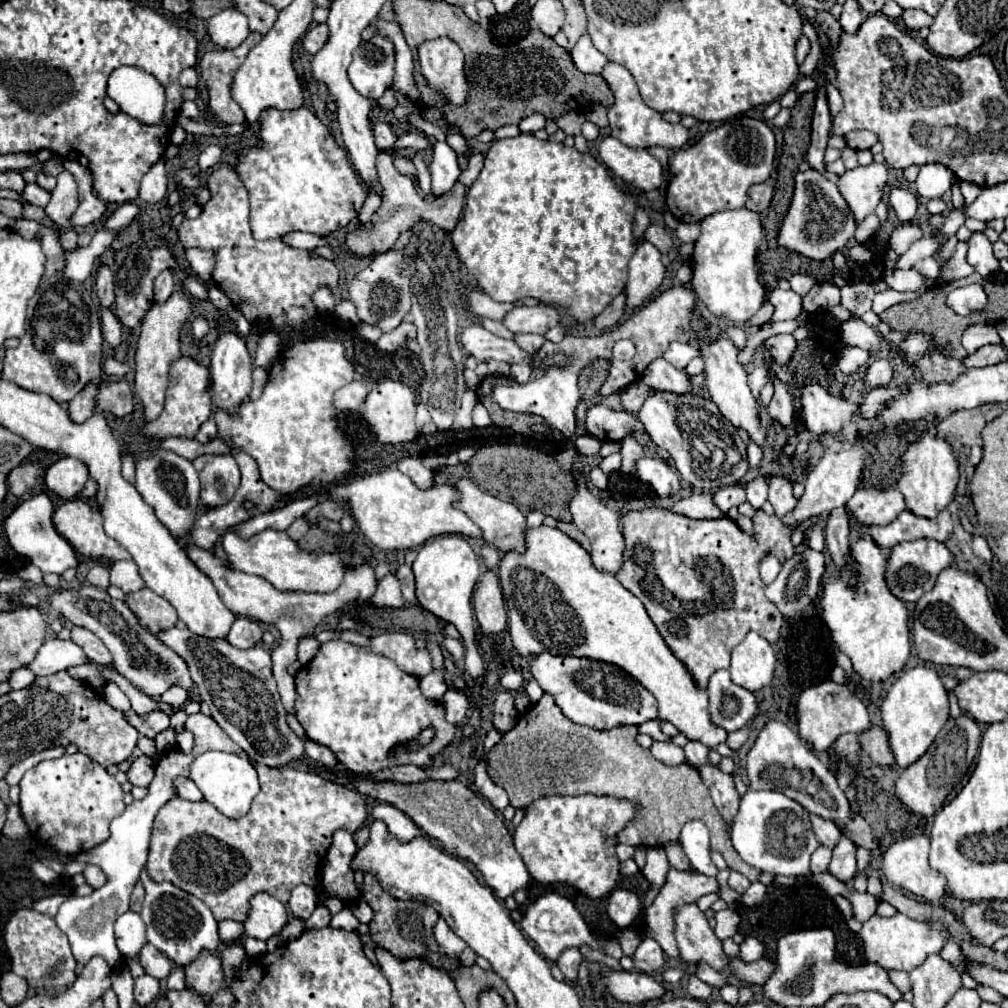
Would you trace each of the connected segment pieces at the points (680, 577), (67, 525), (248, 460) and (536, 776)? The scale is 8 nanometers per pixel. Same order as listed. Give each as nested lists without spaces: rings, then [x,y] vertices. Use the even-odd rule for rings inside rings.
[[[659,508],[629,512],[621,520],[625,536],[625,564],[619,570],[617,580],[643,602],[667,646],[685,662],[695,682],[701,686],[707,686],[707,680],[715,670],[729,668],[733,646],[737,646],[749,630],[761,634],[769,642],[779,638],[783,614],[765,596],[767,584],[759,576],[759,566],[769,556],[775,556],[781,562],[785,558],[793,558],[795,546],[791,542],[791,530],[781,526],[781,518],[755,510],[751,520],[753,534],[741,530],[729,516],[715,520],[693,520]]]
[[[67,500],[53,514],[55,530],[85,558],[129,560],[131,554],[103,530],[103,518],[83,500]]]
[[[235,450],[235,460],[237,460],[239,470],[241,470],[241,486],[239,486],[235,498],[229,504],[225,504],[221,508],[215,508],[215,510],[207,510],[207,512],[197,516],[197,522],[193,524],[193,546],[201,546],[203,550],[211,550],[215,540],[217,540],[217,536],[225,528],[235,526],[235,524],[247,520],[249,516],[253,516],[257,512],[267,512],[267,510],[273,510],[273,508],[283,504],[283,496],[279,492],[271,490],[269,486],[265,486],[265,482],[261,482],[261,476],[259,476],[259,470],[257,470],[257,462],[249,454],[245,454],[243,450]]]
[[[543,694],[519,722],[503,734],[501,742],[485,756],[489,778],[509,794],[513,808],[525,808],[541,796],[613,796],[635,804],[635,818],[619,834],[619,844],[629,846],[663,846],[679,838],[687,820],[701,820],[711,834],[711,848],[723,854],[731,870],[741,872],[751,882],[759,870],[745,864],[735,852],[729,830],[731,826],[717,814],[707,786],[693,766],[667,766],[653,758],[647,748],[635,742],[637,726],[617,726],[613,730],[593,730],[569,722],[551,694]]]

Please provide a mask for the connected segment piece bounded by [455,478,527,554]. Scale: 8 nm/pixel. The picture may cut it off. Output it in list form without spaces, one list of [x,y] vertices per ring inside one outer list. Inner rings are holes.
[[[463,478],[457,482],[457,488],[461,490],[461,500],[455,504],[457,508],[461,508],[477,526],[481,526],[483,530],[483,538],[485,542],[497,546],[503,552],[509,550],[517,550],[517,554],[525,552],[527,546],[527,538],[525,538],[525,530],[527,530],[527,520],[525,516],[519,512],[519,508],[513,502],[505,502],[501,498],[495,498],[483,490],[479,490],[471,480]]]

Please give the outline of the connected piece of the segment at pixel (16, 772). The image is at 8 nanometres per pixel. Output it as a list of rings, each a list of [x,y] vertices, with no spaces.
[[[49,748],[49,750],[37,752],[37,754],[33,754],[33,756],[21,760],[21,762],[17,762],[17,764],[13,764],[13,766],[9,768],[9,772],[5,774],[5,782],[7,782],[9,786],[15,786],[15,784],[19,784],[21,776],[25,774],[25,770],[37,766],[41,760],[47,760],[47,758],[59,758],[59,756],[63,756],[63,754],[65,754],[65,748]]]

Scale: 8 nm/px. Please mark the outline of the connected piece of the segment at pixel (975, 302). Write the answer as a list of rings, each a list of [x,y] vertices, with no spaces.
[[[969,284],[963,288],[957,288],[949,294],[947,304],[961,316],[967,316],[975,310],[983,310],[987,304],[987,296],[979,284]]]

